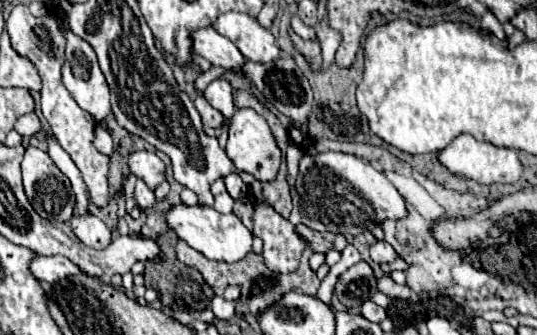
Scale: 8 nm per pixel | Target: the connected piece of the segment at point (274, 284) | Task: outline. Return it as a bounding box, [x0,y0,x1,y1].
[175,224,335,318]

